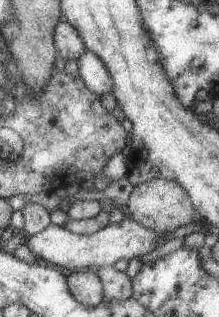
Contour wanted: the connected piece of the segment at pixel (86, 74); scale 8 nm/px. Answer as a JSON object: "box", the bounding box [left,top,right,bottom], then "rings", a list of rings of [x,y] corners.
{"box":[78,49,113,96],"rings":[[[85,49],[83,55],[79,57],[78,65],[80,66],[79,76],[83,79],[89,91],[93,91],[98,96],[111,93],[111,89],[113,89],[111,74],[107,71],[105,63],[93,51]]]}

